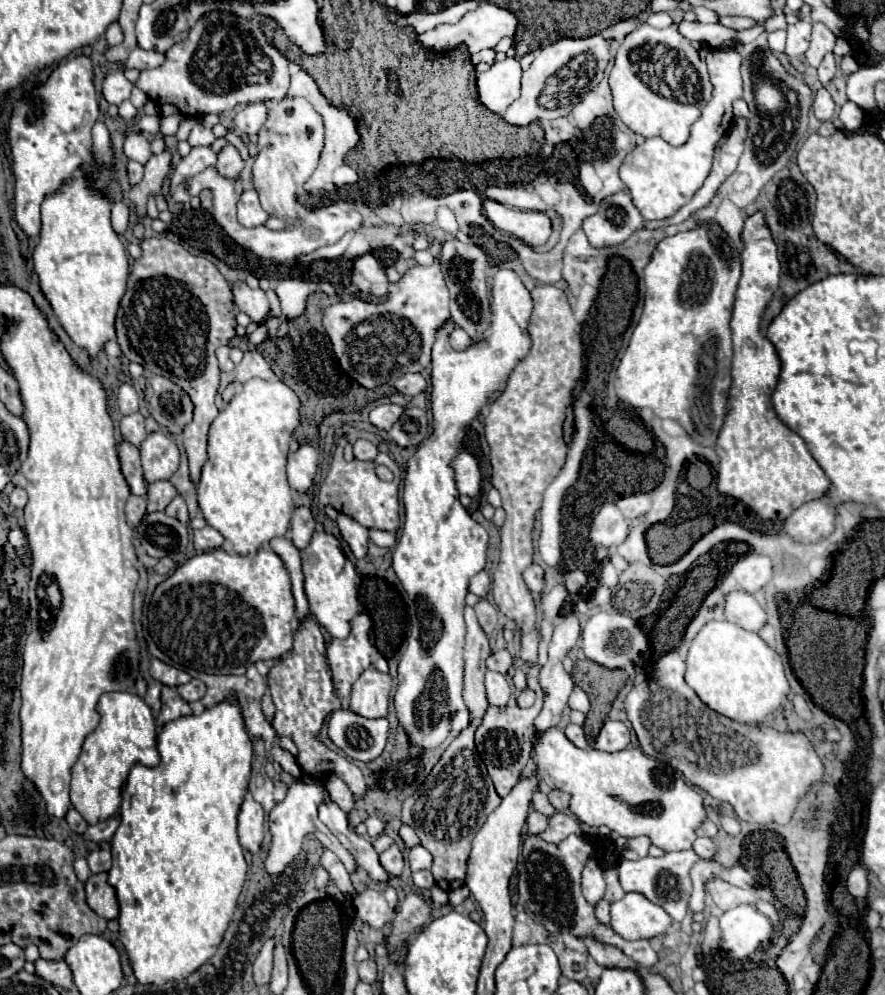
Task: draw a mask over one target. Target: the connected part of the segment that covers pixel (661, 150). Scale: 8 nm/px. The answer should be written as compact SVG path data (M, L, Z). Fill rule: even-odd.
M710 50L706 56L710 80L714 84L712 100L702 110L702 116L692 124L690 138L684 146L670 146L662 138L648 138L638 144L622 162L620 178L630 190L634 206L646 220L664 220L670 218L688 204L694 192L702 186L704 178L712 166L714 144L730 130L732 126L732 102L742 96L742 78L740 78L740 54L736 50Z

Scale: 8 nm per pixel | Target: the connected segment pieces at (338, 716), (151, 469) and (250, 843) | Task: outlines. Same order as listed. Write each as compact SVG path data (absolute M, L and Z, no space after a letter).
M336 710L328 722L328 736L348 758L372 762L386 746L388 720L370 720L352 710Z
M152 432L140 444L140 460L144 480L150 484L156 480L168 480L178 470L180 452L178 446L166 434Z
M246 794L240 814L238 814L238 838L244 850L258 852L264 838L264 808L258 804L252 794Z

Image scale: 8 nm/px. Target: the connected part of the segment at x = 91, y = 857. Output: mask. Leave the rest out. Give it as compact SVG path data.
M94 850L88 854L88 866L92 872L108 872L112 864L112 854L110 850Z

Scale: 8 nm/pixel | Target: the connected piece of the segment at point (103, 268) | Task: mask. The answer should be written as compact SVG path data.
M82 176L72 178L68 184L64 184L60 192L44 200L40 240L36 242L32 252L34 272L38 274L38 284L44 298L50 302L58 322L72 338L72 342L78 348L82 348L90 358L96 358L98 352L104 350L106 342L116 340L114 322L128 280L128 256L124 244L120 242L118 234L110 226L110 208L112 204L102 196L98 196L90 188L90 182L86 178Z

